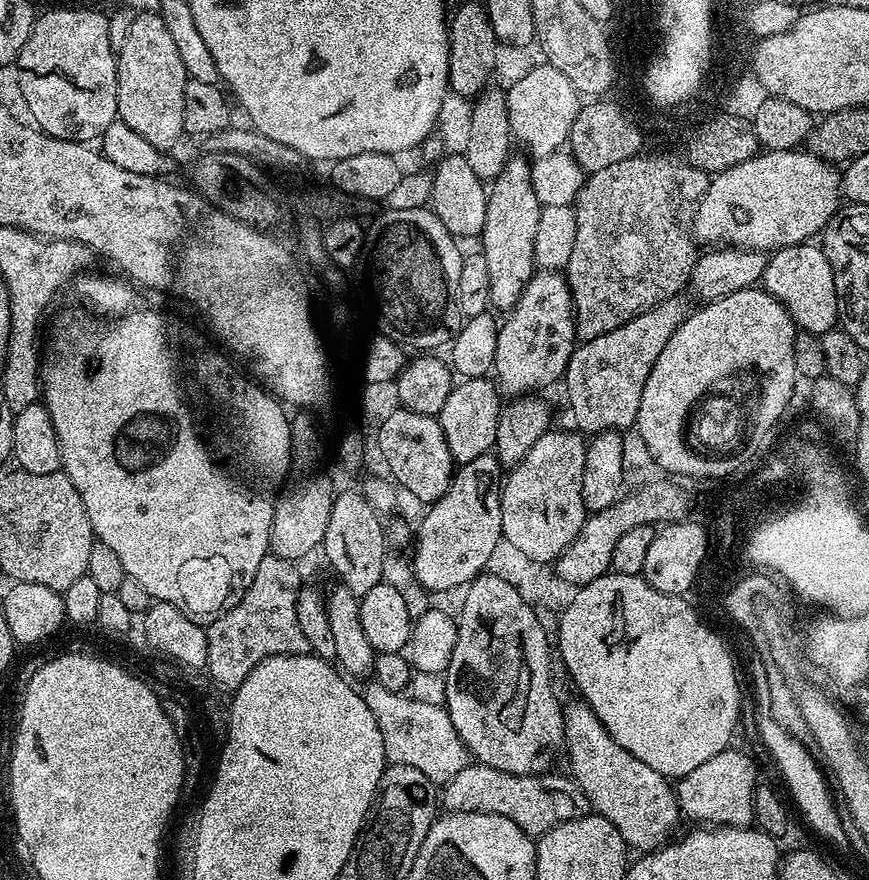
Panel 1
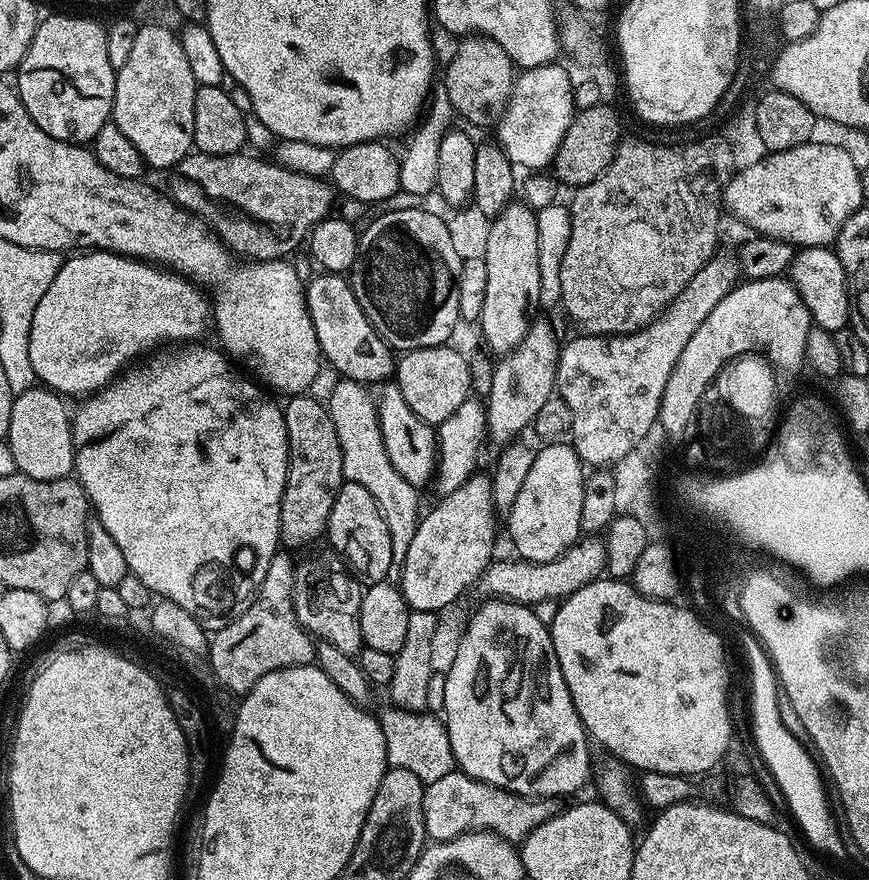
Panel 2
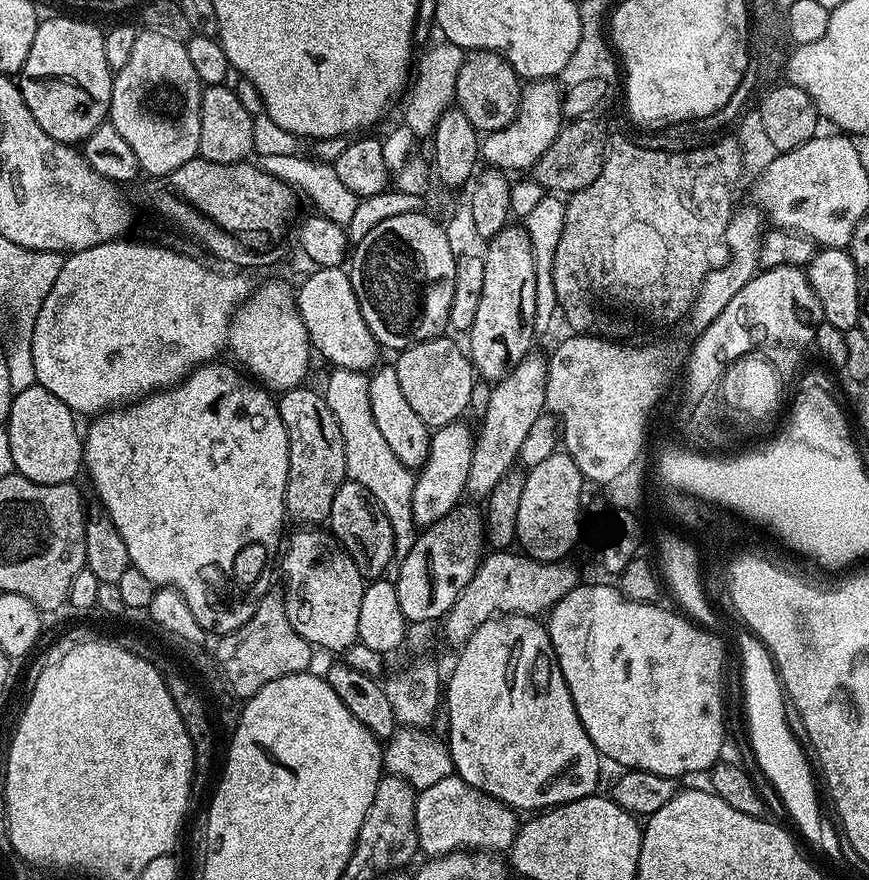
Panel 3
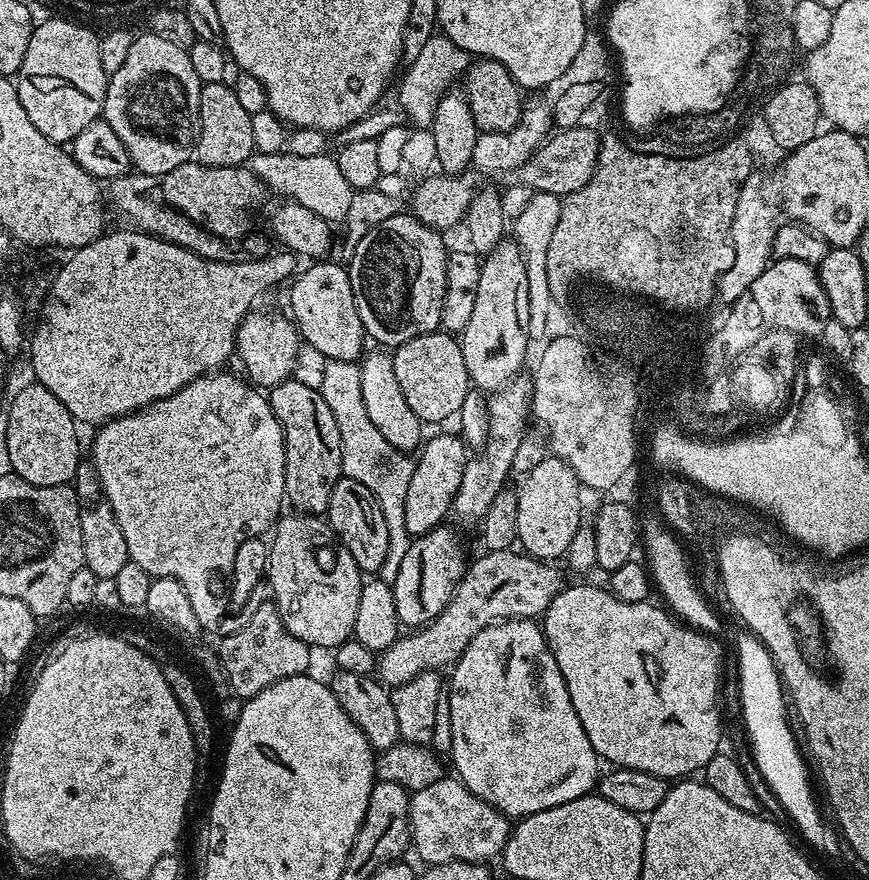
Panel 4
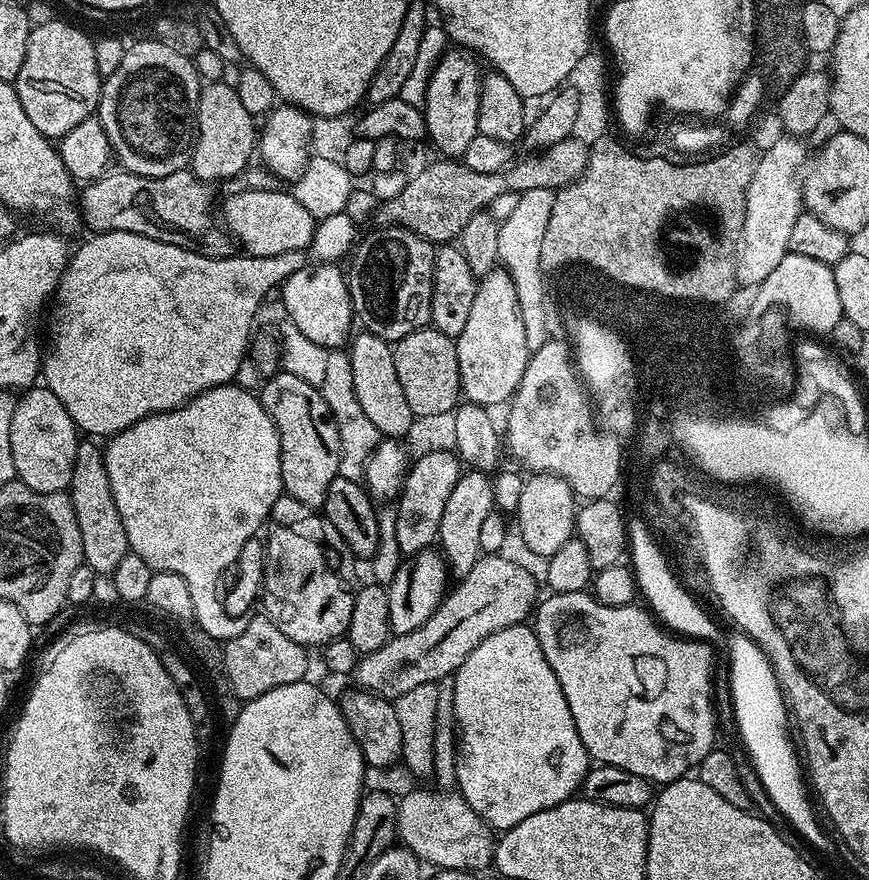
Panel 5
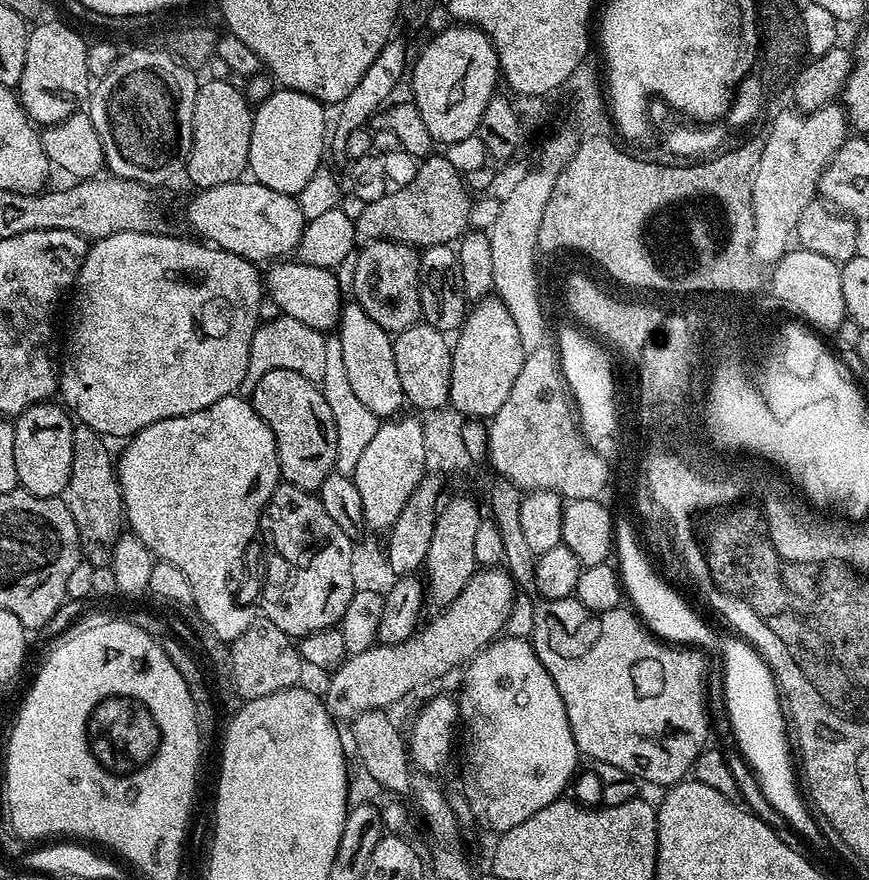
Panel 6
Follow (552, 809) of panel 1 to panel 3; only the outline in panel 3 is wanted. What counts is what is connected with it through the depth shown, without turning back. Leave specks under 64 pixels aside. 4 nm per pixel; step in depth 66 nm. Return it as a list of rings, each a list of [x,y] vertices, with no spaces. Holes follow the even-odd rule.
[[[447,776],[442,782],[434,782],[434,786],[419,789],[416,798],[419,851],[425,857],[435,858],[467,846],[474,850],[511,849],[518,831],[515,815],[511,805],[470,786],[460,776]]]

